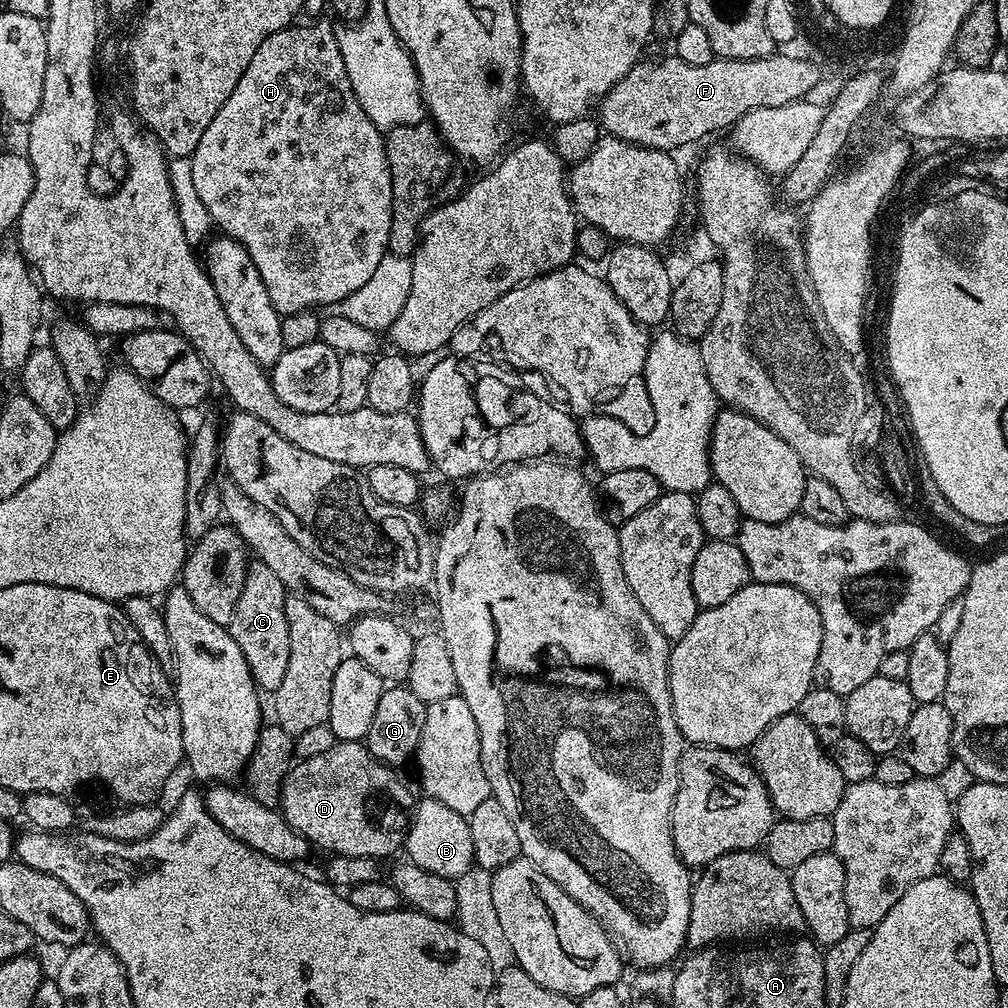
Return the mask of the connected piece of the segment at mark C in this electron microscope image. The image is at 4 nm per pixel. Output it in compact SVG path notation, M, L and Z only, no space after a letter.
M249 563L242 594L238 594L238 606L234 606L234 618L230 618L226 626L234 642L238 642L238 650L246 656L246 666L250 666L257 688L264 694L275 694L278 686L282 686L286 665L290 663L290 626L286 626L285 595L281 580L270 566Z

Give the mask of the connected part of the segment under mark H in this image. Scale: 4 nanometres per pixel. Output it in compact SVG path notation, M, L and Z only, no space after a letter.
M323 22L305 23L305 28L289 26L270 34L262 46L258 46L258 54L250 58L250 66L238 78L238 86L234 86L234 94L226 98L222 110L214 114L214 122L206 126L206 134L202 134L202 142L191 154L194 189L198 198L209 212L213 225L223 235L238 242L250 254L254 266L258 266L258 274L262 274L262 282L266 286L266 294L270 294L270 302L274 302L274 310L281 316L298 314L319 309L319 304L339 305L354 290L360 289L370 274L378 270L378 262L388 252L390 238L390 222L392 221L392 179L386 162L384 136L381 129L370 122L366 110L358 102L354 94L354 86L350 86L350 78L346 74L346 62L342 62L342 50L338 50L338 42L333 25Z

